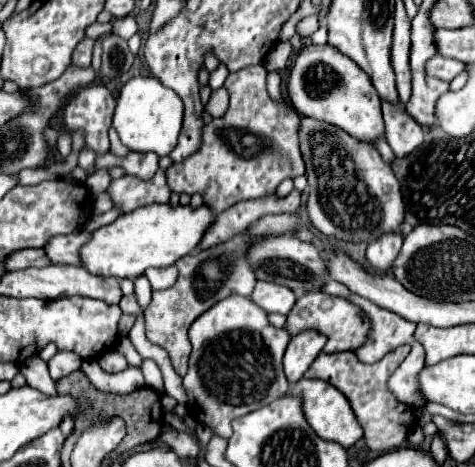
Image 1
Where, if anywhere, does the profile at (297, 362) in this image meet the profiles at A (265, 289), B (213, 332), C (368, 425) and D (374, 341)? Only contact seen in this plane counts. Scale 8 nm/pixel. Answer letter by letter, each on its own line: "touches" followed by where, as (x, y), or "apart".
A: apart
B: touches (282, 362)
C: touches (311, 363)
D: apart

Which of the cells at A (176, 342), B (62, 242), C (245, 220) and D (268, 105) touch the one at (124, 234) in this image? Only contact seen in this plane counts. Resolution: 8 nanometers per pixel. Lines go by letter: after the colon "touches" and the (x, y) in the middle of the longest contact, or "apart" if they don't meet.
A: touches (185, 254)
B: touches (81, 249)
C: touches (206, 230)
D: touches (209, 208)

